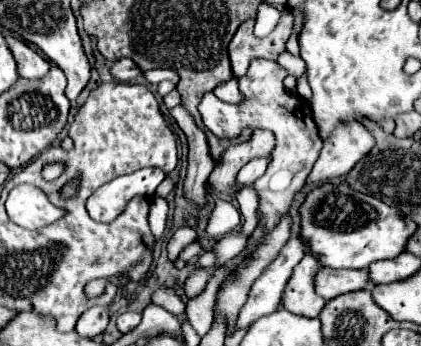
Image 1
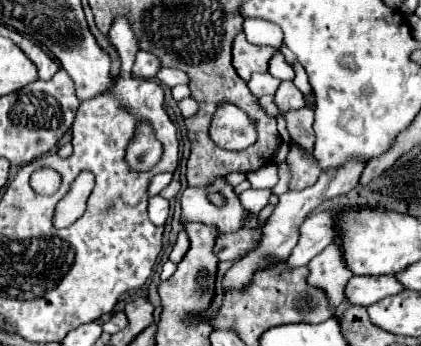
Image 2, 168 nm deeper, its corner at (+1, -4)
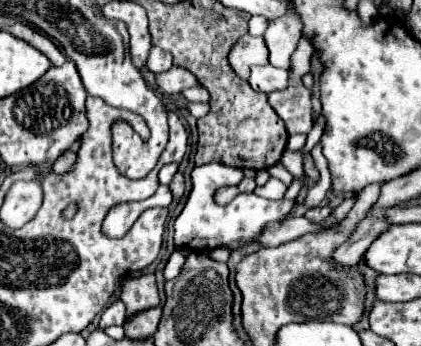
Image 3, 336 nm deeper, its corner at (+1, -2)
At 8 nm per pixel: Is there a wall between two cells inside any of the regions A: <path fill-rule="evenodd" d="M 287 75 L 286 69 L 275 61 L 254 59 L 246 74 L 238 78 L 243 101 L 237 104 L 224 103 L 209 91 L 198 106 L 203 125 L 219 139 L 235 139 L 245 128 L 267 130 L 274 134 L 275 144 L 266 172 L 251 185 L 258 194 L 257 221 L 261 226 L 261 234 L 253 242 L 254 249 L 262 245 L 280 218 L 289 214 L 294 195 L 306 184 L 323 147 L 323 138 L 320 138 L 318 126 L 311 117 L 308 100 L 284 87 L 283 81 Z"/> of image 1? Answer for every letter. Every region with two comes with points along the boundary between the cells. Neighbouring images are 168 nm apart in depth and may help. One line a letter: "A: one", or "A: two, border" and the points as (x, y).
A: one

